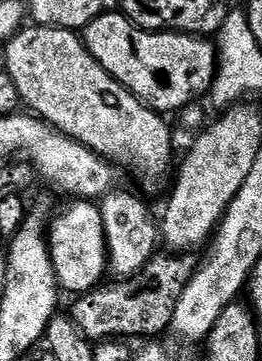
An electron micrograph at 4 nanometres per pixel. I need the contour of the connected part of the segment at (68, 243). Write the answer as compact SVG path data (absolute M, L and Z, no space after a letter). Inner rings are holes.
M80 199L72 208L67 208L49 224L49 247L51 261L64 293L82 294L102 285L103 272L108 271L108 251L105 228L98 203ZM55 220L55 221L54 221Z

